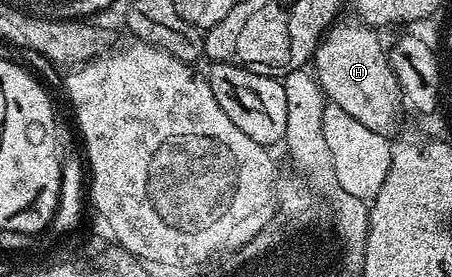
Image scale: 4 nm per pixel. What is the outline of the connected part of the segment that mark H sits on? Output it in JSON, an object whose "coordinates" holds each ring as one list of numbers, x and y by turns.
{"coordinates":[[361,21,353,22,339,22,323,35,318,48,314,50,313,74,331,104,339,106,367,129,387,137,397,136,404,96,396,81,396,73,392,73,387,48,384,43,382,47,378,40,379,32,375,28,367,27]]}

